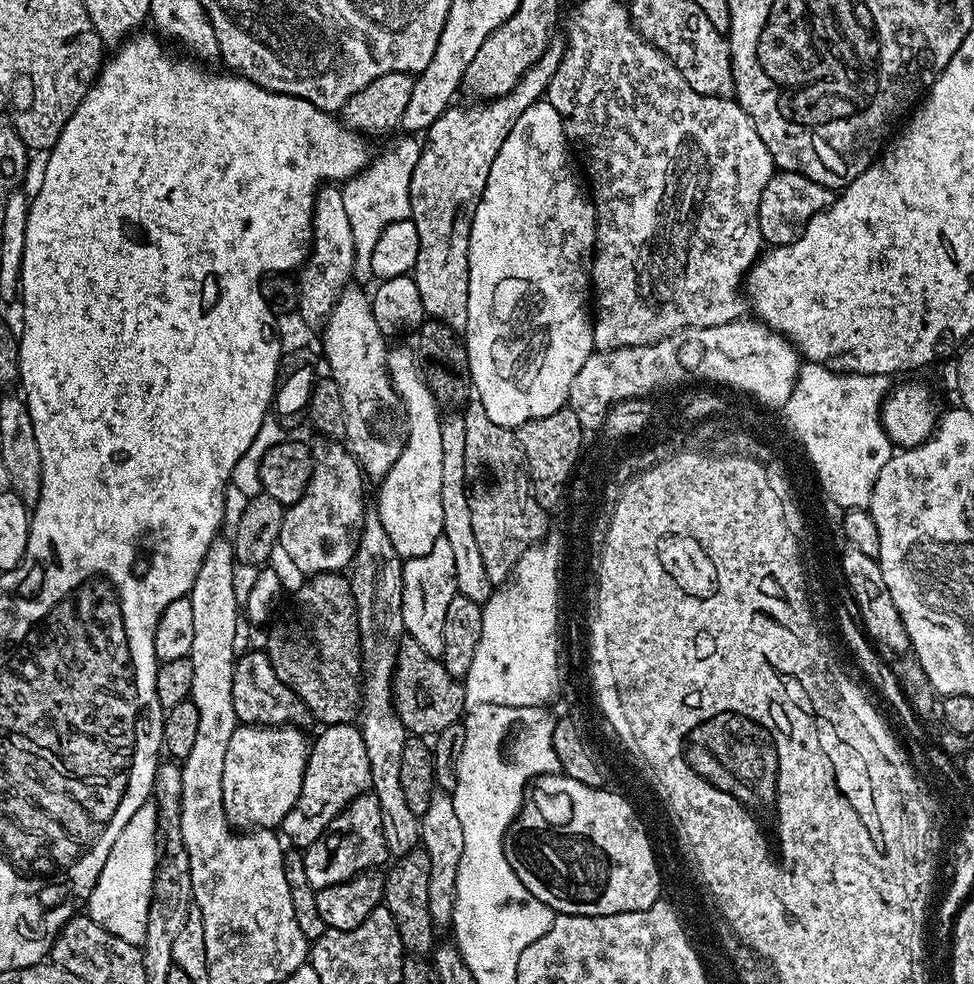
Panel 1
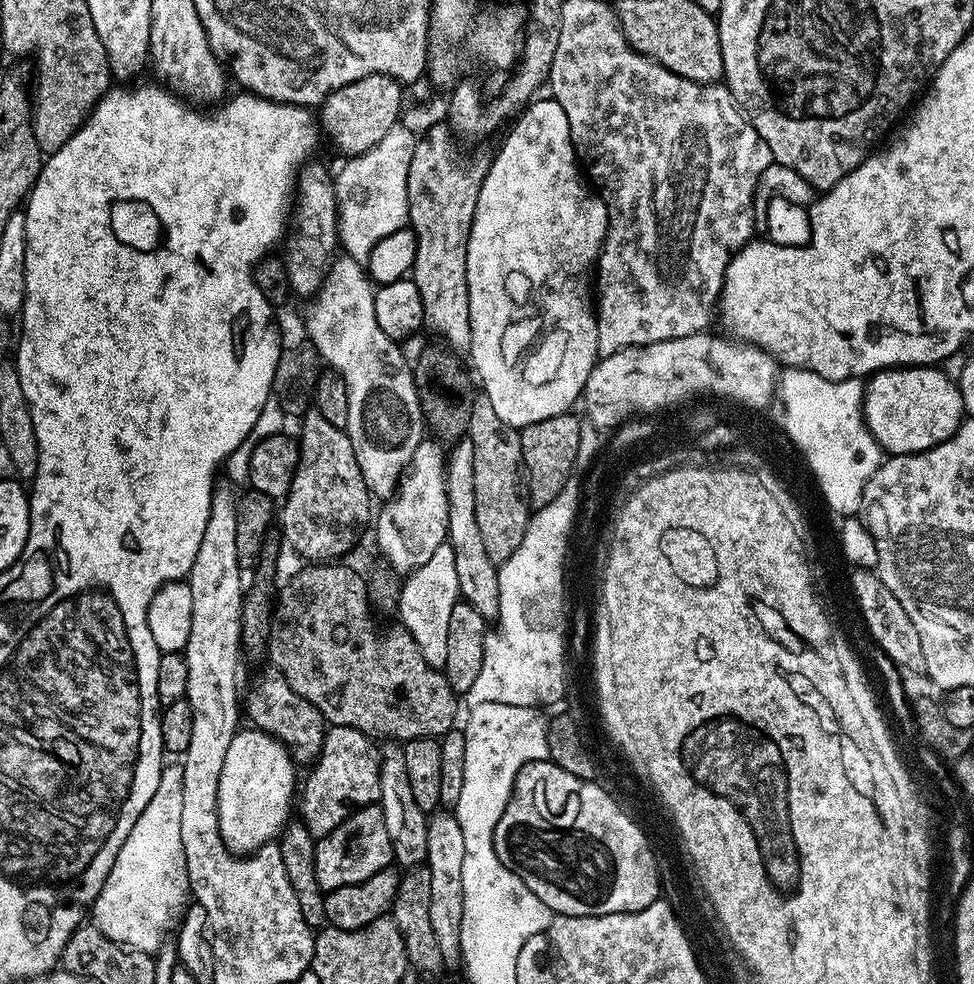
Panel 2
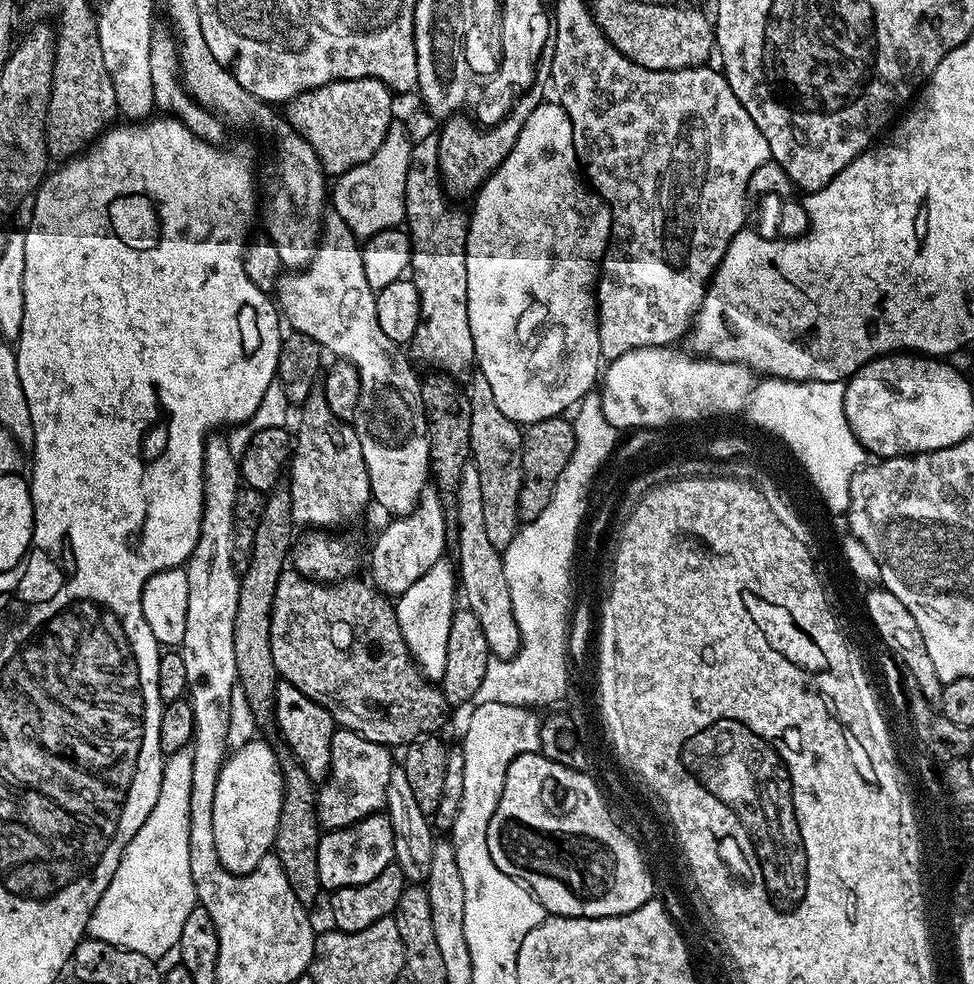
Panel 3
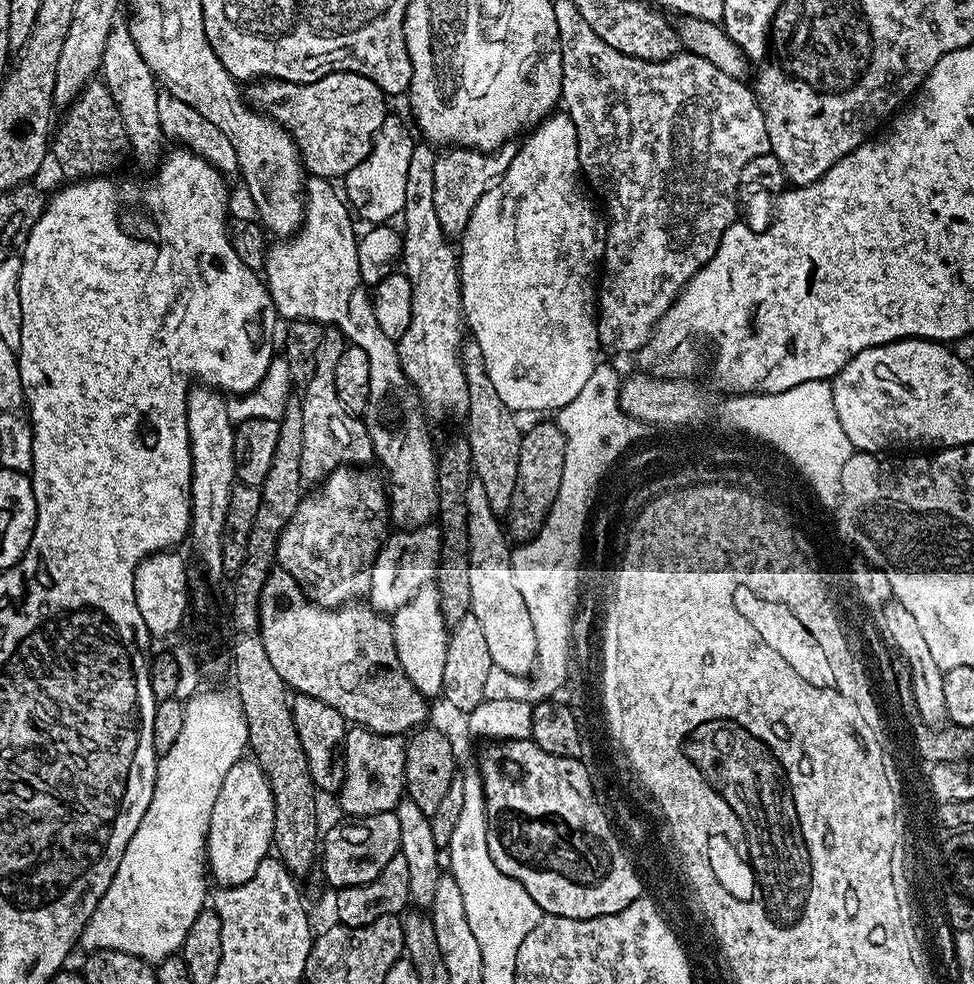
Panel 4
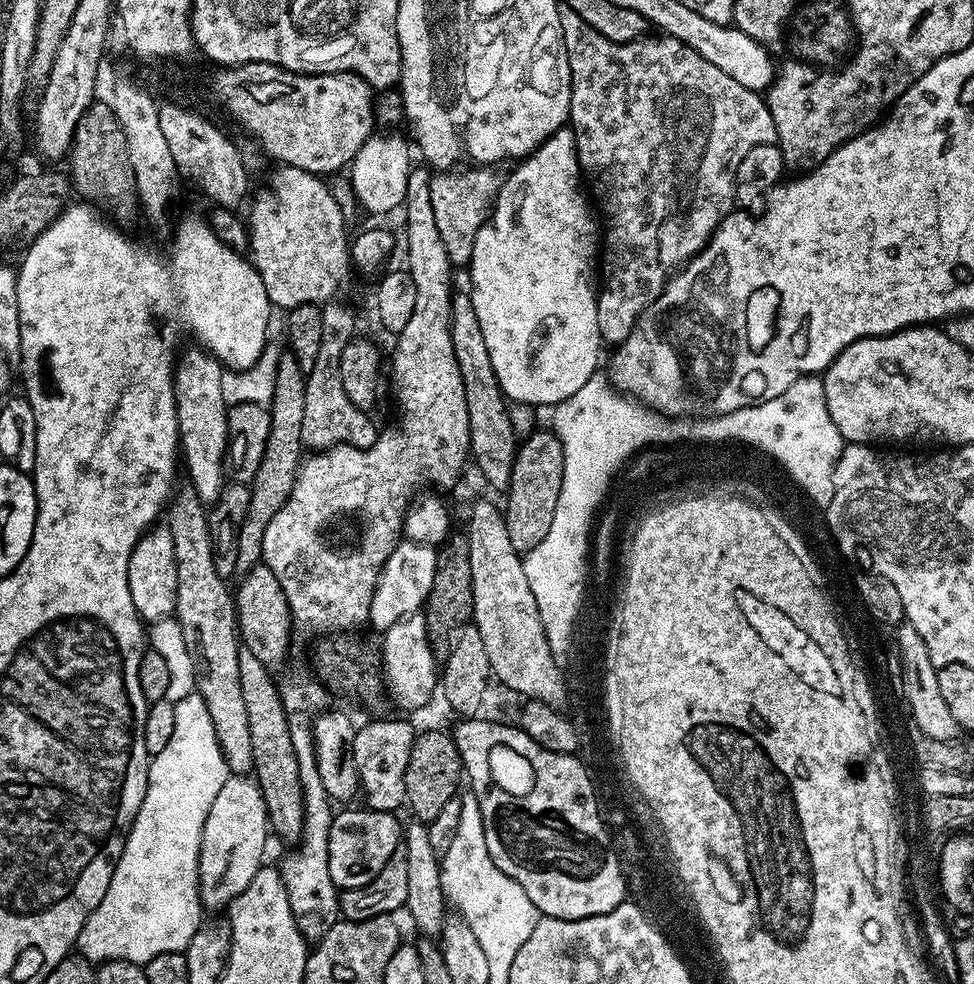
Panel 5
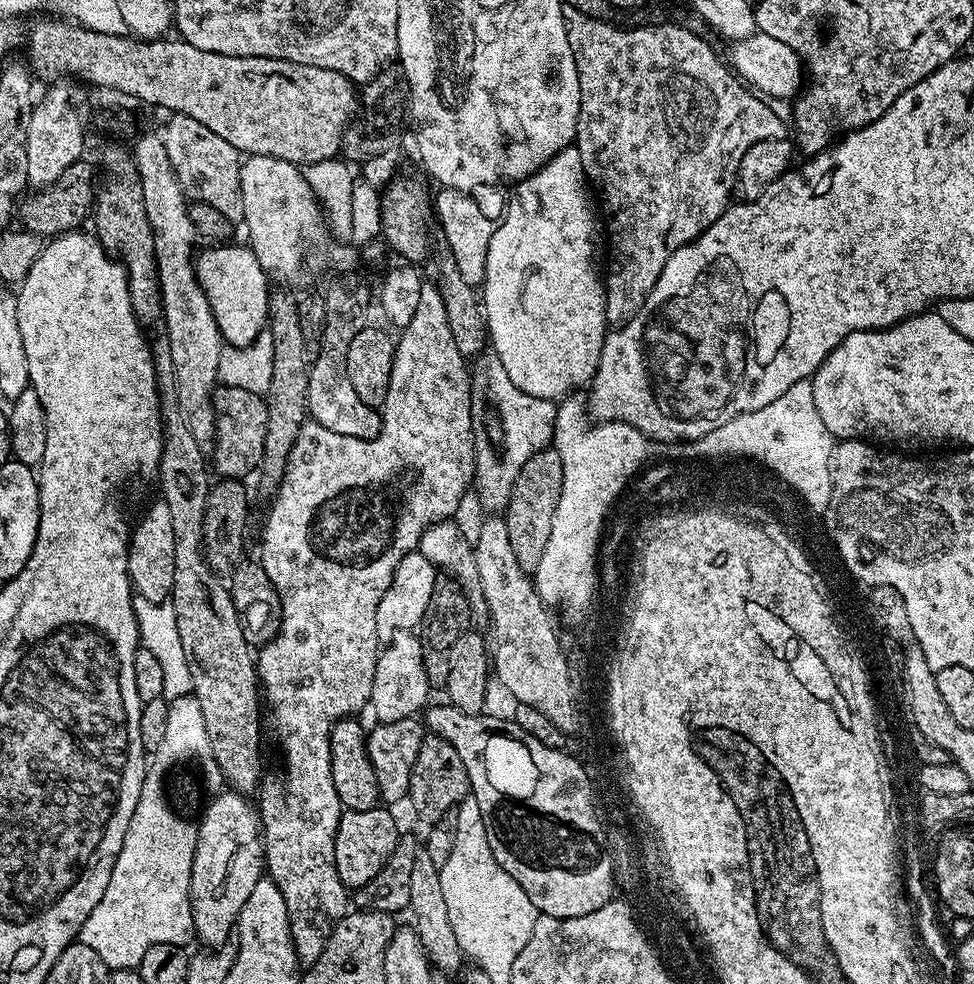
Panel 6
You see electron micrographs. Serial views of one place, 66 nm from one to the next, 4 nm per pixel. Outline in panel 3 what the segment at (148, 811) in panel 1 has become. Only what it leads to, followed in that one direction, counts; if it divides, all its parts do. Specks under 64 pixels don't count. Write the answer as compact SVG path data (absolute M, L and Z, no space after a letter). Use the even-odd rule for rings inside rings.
M191 751L176 752L165 759L158 802L154 802L154 810L138 834L130 838L106 894L94 906L87 930L91 939L146 954L154 961L179 945L182 926L186 926L190 910L198 906L194 878L190 878L191 781Z

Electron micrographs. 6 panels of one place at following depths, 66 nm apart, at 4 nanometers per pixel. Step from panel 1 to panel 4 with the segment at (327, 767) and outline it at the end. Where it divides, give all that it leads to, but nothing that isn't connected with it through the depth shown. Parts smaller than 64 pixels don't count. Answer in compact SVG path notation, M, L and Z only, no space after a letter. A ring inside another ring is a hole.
M352 726L344 734L344 781L338 793L340 808L345 812L345 817L359 818L370 814L395 812L400 801L405 799L404 791L404 746L405 741L399 736L383 736L371 732L369 728Z

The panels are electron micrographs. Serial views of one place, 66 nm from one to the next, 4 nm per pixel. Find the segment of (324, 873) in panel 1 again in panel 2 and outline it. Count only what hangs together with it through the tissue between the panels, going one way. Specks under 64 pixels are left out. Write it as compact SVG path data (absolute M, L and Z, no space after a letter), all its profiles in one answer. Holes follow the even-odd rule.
M379 803L368 804L357 812L351 812L340 825L330 830L330 834L316 840L314 874L318 878L318 886L325 893L342 886L366 882L370 874L378 874L378 870L387 868L392 863L390 834L386 834L386 818Z

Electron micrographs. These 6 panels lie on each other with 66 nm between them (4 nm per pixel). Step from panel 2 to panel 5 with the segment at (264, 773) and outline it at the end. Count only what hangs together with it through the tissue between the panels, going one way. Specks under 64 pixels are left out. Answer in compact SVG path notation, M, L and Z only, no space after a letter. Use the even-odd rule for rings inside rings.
M230 774L226 782L222 782L222 790L218 790L218 798L214 798L214 806L210 806L210 814L206 814L206 826L202 830L200 843L200 902L205 909L227 909L232 900L254 882L258 870L265 863L264 847L270 841L270 825L266 802L255 779L248 774Z

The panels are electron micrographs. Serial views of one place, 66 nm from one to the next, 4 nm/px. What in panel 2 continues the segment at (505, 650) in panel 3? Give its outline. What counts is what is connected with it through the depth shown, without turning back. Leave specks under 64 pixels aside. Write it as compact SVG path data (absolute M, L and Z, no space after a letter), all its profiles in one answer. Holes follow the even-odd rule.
M467 438L451 445L444 470L446 498L448 499L448 539L454 550L454 570L458 570L460 595L478 614L486 618L499 617L498 565L486 554L482 534L478 534L478 517L474 511L474 442Z

